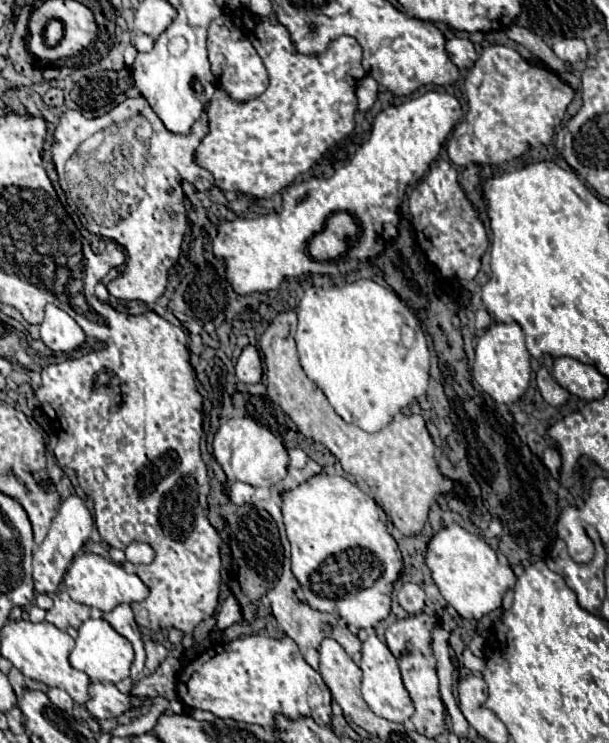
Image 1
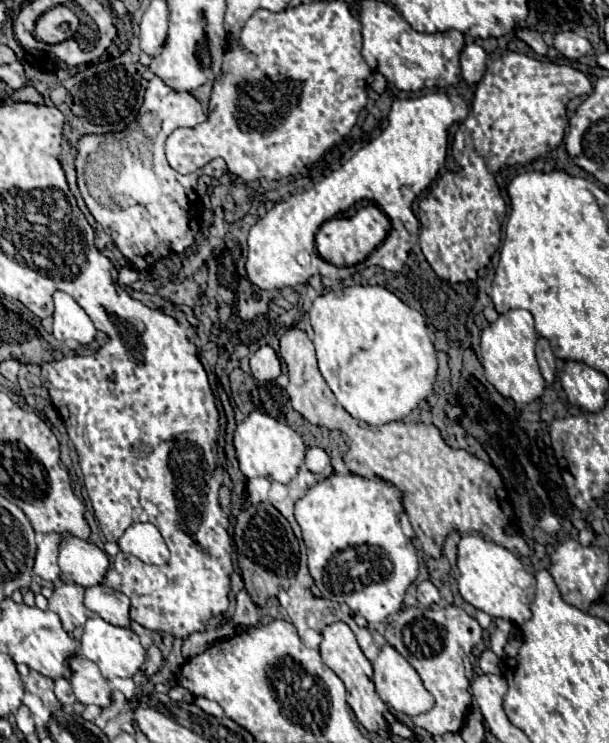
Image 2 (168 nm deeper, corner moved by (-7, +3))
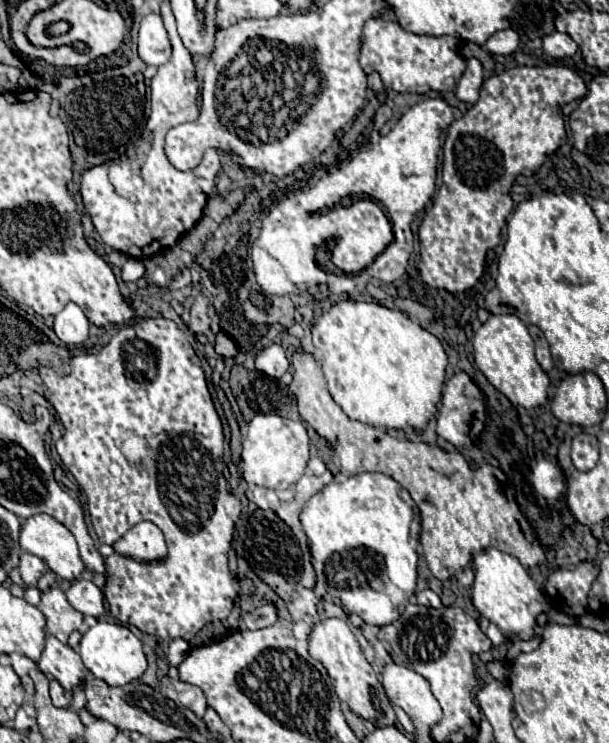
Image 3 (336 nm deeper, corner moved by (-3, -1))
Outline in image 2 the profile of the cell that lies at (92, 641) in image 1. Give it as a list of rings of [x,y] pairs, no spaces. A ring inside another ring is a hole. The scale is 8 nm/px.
[[[90,617],[84,625],[84,635],[80,639],[80,655],[84,659],[90,659],[98,665],[100,673],[106,679],[114,679],[114,677],[132,677],[144,663],[146,659],[146,651],[140,645],[138,635],[132,629],[124,629],[124,627],[116,627],[106,623],[102,617]]]

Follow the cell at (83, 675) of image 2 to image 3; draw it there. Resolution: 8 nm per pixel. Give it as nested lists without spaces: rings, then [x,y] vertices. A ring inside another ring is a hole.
[[[46,635],[46,647],[36,665],[40,671],[50,673],[56,681],[60,681],[60,685],[68,691],[80,687],[80,683],[88,679],[88,671],[80,655],[72,647],[60,643],[54,635]]]

